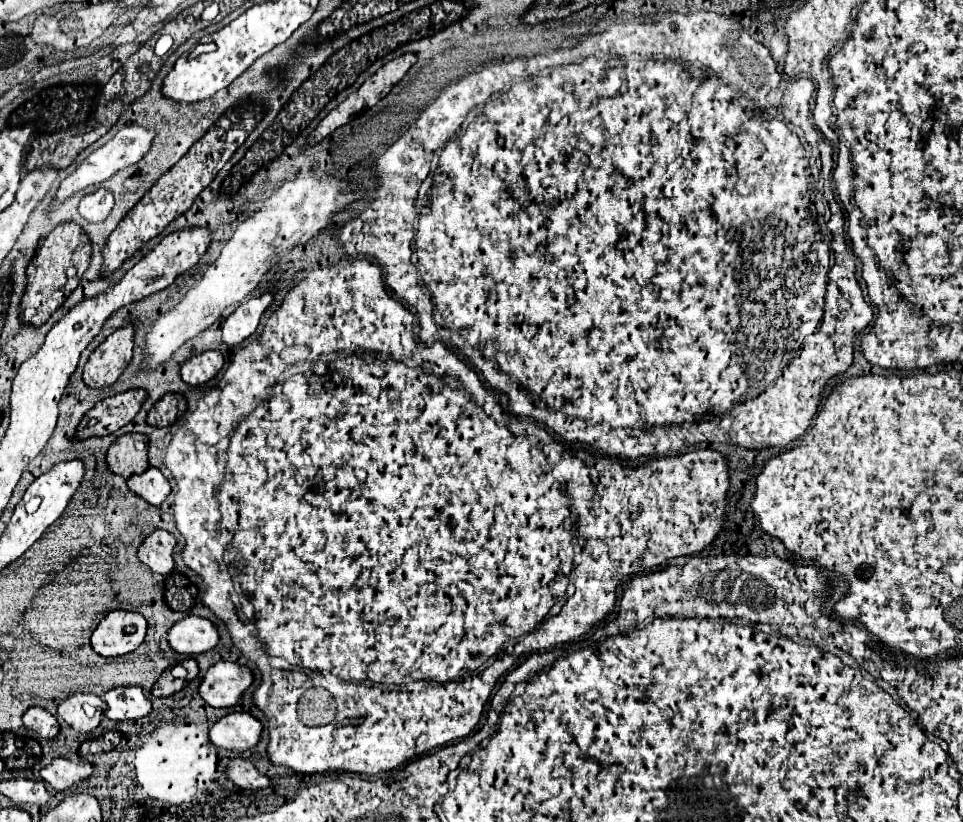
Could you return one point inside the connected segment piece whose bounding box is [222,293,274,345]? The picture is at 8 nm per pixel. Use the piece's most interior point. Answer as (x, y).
(239, 325)

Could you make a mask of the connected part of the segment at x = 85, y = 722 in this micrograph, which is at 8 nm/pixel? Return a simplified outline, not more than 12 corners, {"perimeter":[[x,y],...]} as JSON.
{"perimeter":[[80,693],[58,705],[58,715],[78,733],[100,725],[100,715],[88,717]]}

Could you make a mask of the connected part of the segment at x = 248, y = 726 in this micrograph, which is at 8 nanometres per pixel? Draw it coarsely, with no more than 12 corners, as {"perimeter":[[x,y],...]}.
{"perimeter":[[232,711],[210,729],[210,741],[230,751],[254,749],[262,723]]}

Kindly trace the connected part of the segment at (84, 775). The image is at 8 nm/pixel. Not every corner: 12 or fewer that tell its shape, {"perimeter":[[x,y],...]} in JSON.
{"perimeter":[[56,759],[40,775],[58,793],[86,781],[86,761]]}

